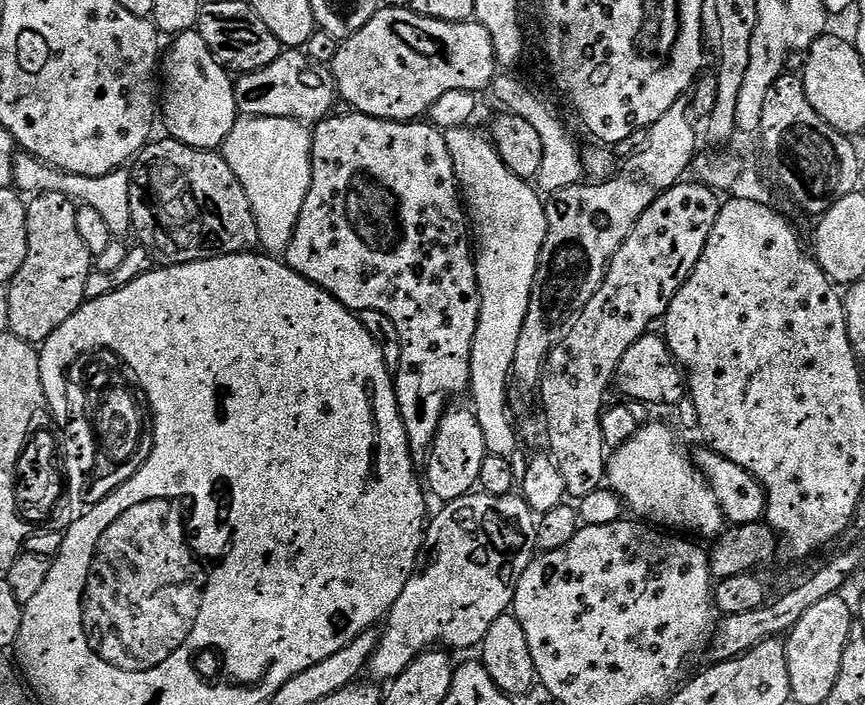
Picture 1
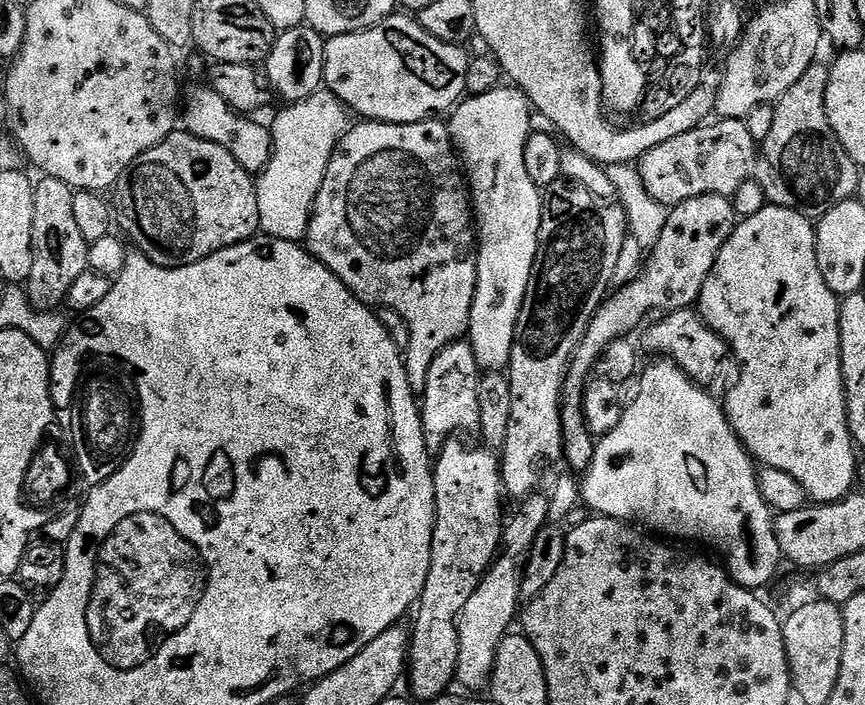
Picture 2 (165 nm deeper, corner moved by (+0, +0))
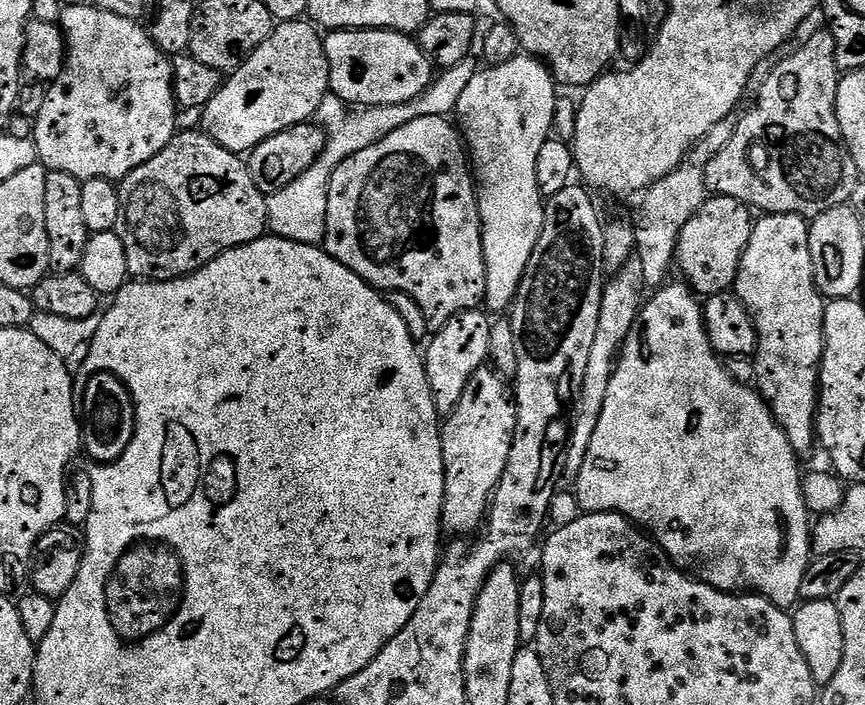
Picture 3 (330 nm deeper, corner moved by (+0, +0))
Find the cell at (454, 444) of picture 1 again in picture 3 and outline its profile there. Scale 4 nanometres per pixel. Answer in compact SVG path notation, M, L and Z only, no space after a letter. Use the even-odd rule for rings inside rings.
M484 310L459 312L443 326L435 329L434 335L427 341L428 352L426 348L423 353L424 369L430 382L434 406L441 417L446 418L455 410L462 398L462 390L466 390L470 378L478 369L489 363L488 351L492 348L492 324L488 319L490 319L489 313Z

